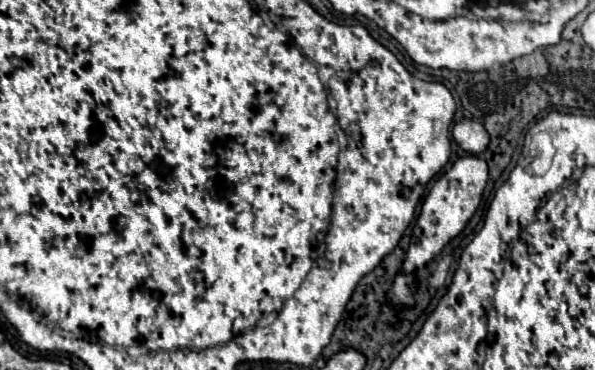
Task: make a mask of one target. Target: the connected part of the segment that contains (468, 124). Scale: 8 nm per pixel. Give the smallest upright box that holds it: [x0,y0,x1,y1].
[452,119,490,155]

